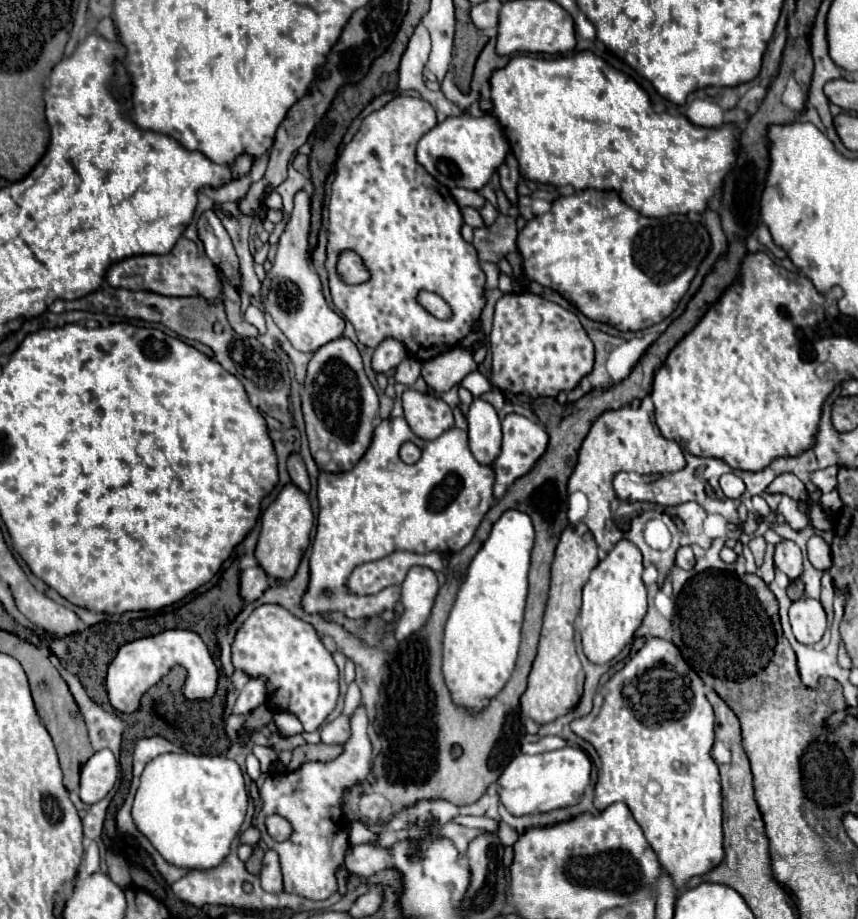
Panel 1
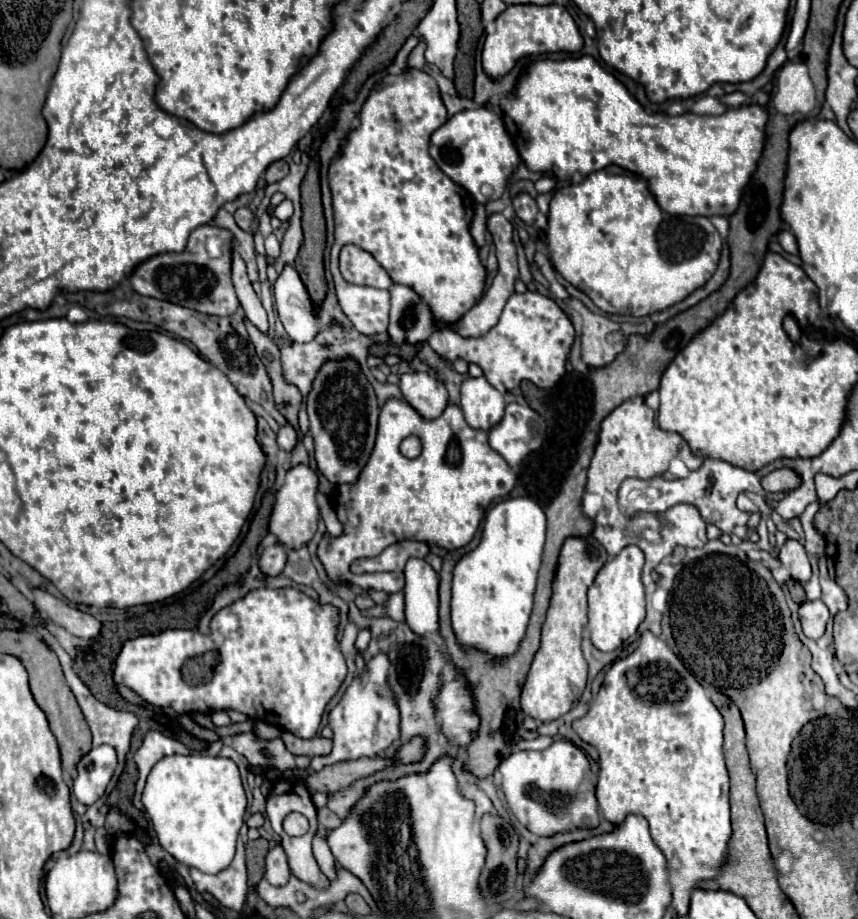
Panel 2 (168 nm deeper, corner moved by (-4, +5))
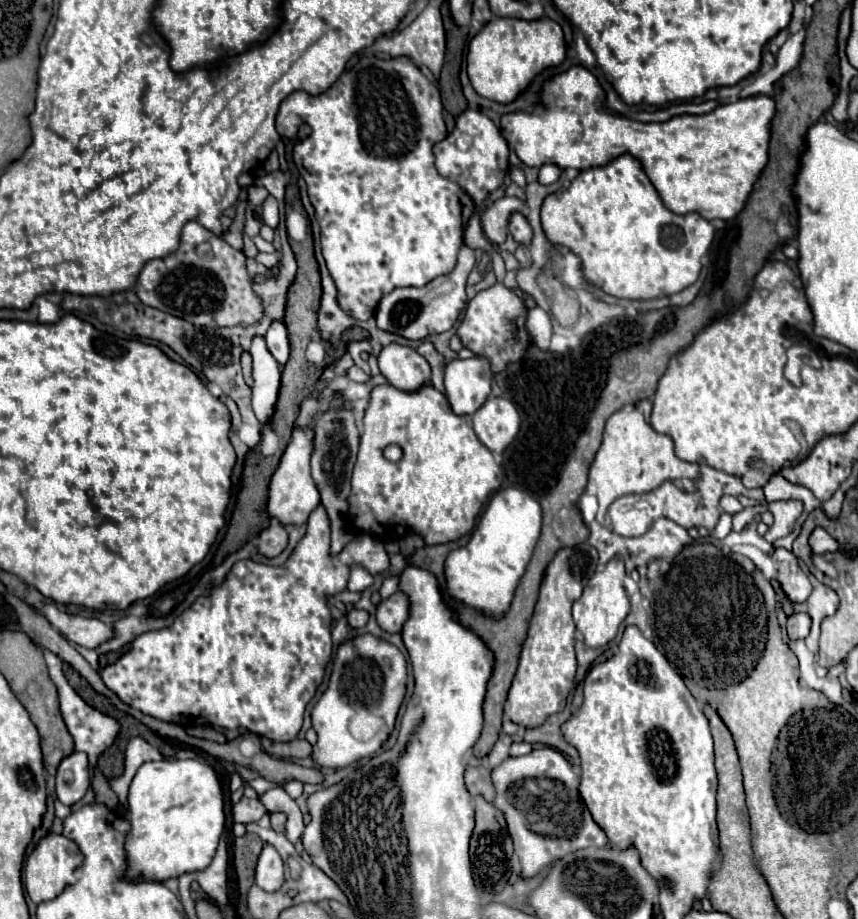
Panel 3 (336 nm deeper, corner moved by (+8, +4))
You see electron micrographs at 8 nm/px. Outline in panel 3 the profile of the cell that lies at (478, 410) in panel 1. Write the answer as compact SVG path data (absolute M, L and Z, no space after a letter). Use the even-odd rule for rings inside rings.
M484 357L452 359L444 369L446 397L454 413L472 415L490 395L492 369L490 361Z

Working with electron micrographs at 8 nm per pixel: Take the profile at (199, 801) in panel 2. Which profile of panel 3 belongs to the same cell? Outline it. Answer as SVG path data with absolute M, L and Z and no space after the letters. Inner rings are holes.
M202 757L144 763L128 793L130 831L124 841L126 877L162 883L184 873L206 869L224 833L224 797L218 777Z

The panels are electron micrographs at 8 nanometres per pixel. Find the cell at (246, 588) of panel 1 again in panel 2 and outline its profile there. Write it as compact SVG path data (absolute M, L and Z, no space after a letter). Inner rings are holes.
M274 544L274 546L264 548L264 552L260 556L260 570L266 576L278 576L284 570L284 564L286 564L286 550L284 550L284 546Z

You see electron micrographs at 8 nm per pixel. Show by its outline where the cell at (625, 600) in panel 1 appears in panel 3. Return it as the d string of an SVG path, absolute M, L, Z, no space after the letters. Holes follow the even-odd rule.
M614 557L604 567L604 571L598 571L598 573L594 573L590 577L588 585L584 587L582 597L578 601L574 601L572 617L574 617L576 629L580 631L584 643L588 647L604 647L606 643L610 643L616 637L620 623L626 619L626 615L630 611L630 601L628 601L628 595L626 595L624 585L622 585L624 577L626 577L624 559L622 557Z

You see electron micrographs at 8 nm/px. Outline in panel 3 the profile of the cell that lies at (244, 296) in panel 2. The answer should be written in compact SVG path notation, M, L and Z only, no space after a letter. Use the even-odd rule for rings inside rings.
M254 337L250 355L254 361L254 385L252 385L252 409L260 423L266 423L272 413L274 405L278 401L278 389L280 389L280 369L274 357L266 349L264 337Z

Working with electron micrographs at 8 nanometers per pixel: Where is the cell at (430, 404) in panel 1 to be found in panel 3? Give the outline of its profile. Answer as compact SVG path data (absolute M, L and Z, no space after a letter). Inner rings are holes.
M390 343L378 355L380 373L402 391L416 391L430 381L430 365L416 349Z

